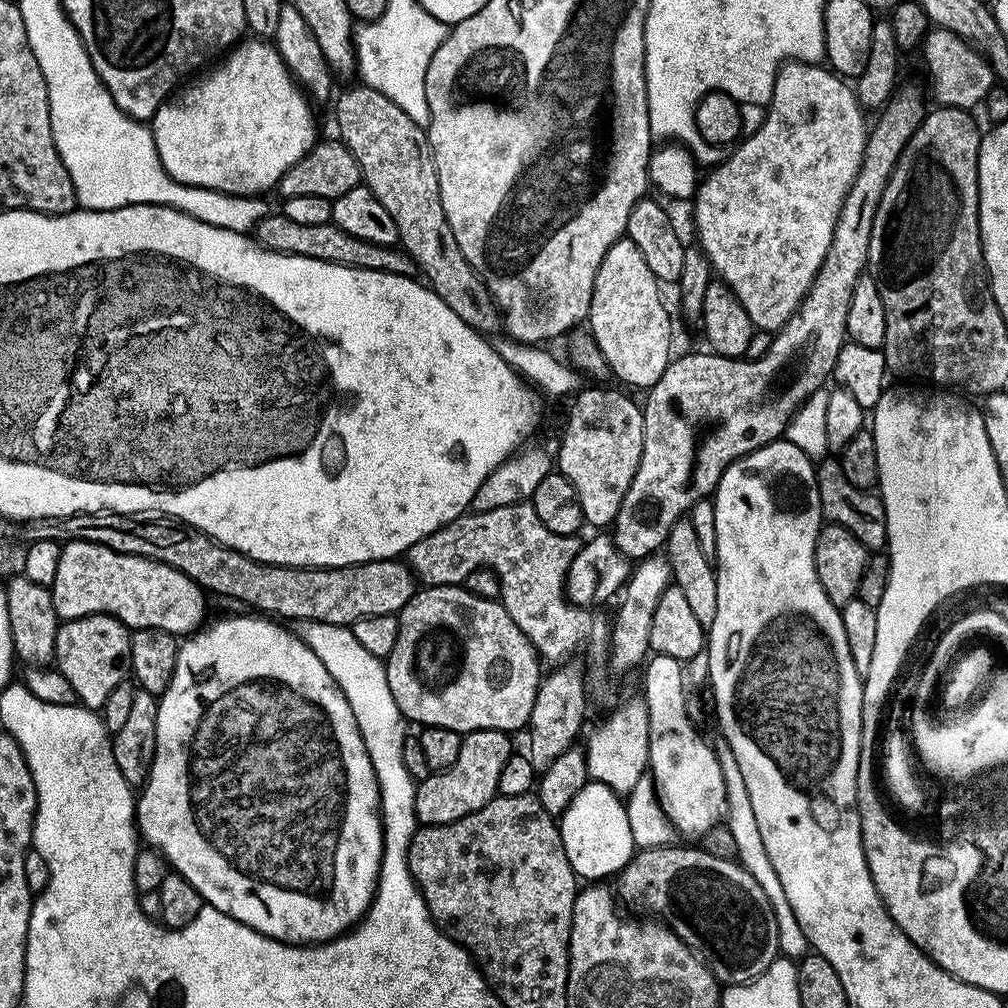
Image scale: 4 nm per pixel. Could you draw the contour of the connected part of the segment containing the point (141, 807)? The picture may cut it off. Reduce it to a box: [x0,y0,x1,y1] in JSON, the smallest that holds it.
[136,614,384,946]

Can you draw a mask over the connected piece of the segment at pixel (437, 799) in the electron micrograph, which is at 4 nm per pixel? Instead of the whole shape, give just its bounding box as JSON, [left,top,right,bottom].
[414,730,514,825]

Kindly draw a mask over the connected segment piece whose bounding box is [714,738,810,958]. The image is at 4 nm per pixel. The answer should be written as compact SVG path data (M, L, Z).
M723 738L714 744L716 757L722 766L722 778L726 786L726 802L724 808L728 812L726 827L730 838L734 838L734 856L738 863L751 874L754 882L762 886L766 898L770 898L770 906L774 910L774 918L778 922L779 955L784 958L800 958L809 951L810 945L798 918L794 918L794 910L786 898L786 890L778 879L778 874L770 863L770 854L766 854L766 845L762 842L762 834L758 831L758 821L754 818L754 809L750 803L750 793L746 791L746 781L742 779L742 769L738 766L738 758L734 758L734 750Z

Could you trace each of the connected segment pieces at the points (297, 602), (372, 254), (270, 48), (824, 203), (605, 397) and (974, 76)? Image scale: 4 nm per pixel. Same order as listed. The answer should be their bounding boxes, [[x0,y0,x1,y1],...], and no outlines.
[[23,512,418,626],[254,214,418,277],[150,38,318,196],[694,60,869,333],[558,386,644,530],[922,27,997,109]]

